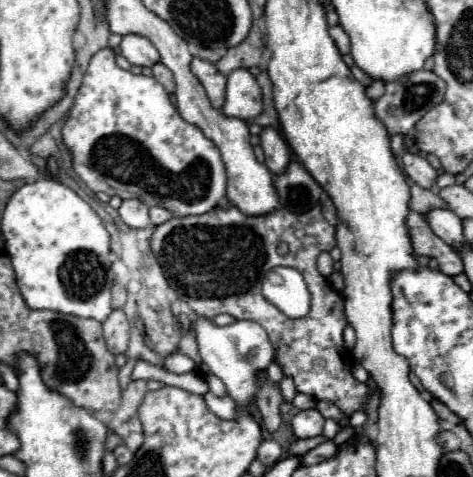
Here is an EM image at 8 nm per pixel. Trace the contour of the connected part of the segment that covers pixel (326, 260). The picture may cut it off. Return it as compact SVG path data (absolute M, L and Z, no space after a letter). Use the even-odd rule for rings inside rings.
M322 252L322 254L318 256L318 270L320 270L320 274L326 276L326 278L334 272L334 260L332 260L332 256L330 256L328 252Z

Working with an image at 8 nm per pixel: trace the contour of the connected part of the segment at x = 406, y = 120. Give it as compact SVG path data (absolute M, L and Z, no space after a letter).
M428 70L412 72L412 74L408 74L408 76L398 78L396 82L386 84L384 96L374 102L374 114L376 114L378 120L384 122L386 130L388 130L388 136L394 136L394 134L404 134L404 136L406 136L406 134L414 128L414 124L416 124L428 110L432 110L436 104L442 102L444 90L446 90L444 80L438 78L434 72L428 72Z

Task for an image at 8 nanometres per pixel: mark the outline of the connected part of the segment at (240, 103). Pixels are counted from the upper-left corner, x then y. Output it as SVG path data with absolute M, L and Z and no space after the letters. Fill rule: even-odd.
M244 68L234 70L228 76L228 84L226 84L224 114L248 120L258 116L260 112L262 112L262 96L254 76Z

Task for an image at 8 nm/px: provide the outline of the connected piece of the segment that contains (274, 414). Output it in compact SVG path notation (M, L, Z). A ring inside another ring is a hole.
M264 378L262 386L260 386L260 392L256 396L256 406L258 406L260 416L262 416L262 426L268 432L276 432L282 424L280 410L278 410L280 402L282 402L280 388L274 386L268 378Z

